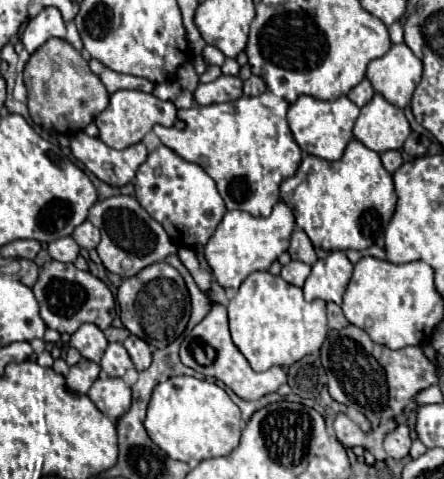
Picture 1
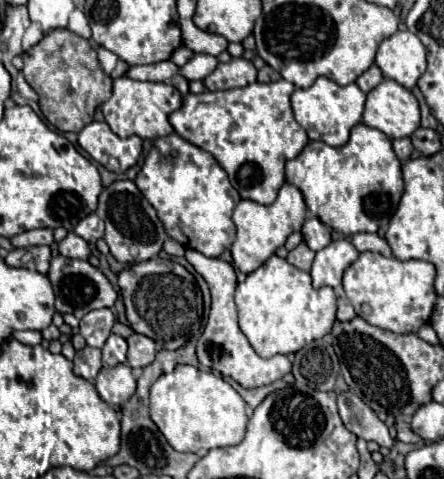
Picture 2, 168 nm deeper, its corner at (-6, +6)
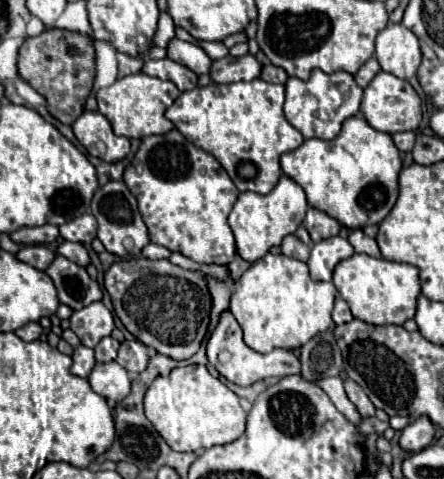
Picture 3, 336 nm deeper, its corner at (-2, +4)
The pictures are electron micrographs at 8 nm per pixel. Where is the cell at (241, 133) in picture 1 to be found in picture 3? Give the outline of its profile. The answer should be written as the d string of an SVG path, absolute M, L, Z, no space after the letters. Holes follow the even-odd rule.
M261 78L251 82L233 84L209 84L205 88L193 88L183 92L165 116L175 128L197 148L213 154L225 168L239 192L269 194L279 178L279 158L303 144L303 134L293 128L283 114L283 84L269 84Z

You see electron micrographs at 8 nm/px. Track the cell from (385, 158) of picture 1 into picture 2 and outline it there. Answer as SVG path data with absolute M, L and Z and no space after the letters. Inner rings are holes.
M397 138L397 140L393 140L393 150L395 150L397 158L401 162L405 162L411 156L411 152L413 152L413 144L411 144L409 138Z

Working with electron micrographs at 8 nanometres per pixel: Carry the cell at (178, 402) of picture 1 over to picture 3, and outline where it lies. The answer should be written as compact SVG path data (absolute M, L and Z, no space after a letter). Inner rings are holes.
M189 364L183 368L171 370L169 376L159 376L153 380L153 384L145 394L145 416L175 452L197 452L201 448L235 442L245 432L247 414L239 404L239 396L231 392L219 378L213 378L205 366Z

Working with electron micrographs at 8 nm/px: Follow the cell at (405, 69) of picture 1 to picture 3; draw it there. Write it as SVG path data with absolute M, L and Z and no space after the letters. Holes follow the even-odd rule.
M389 24L377 34L375 58L379 60L381 70L409 80L417 74L421 64L421 50L415 34L403 24Z

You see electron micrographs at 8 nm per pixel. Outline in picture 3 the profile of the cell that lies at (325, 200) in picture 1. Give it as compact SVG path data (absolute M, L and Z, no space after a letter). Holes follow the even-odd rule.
M353 116L347 122L343 122L343 128L337 138L333 140L319 140L311 138L305 140L297 150L291 150L281 156L281 170L285 176L295 180L307 194L307 202L321 210L327 212L331 218L335 218L341 226L345 228L365 228L379 224L393 208L399 192L397 176L401 170L401 156L399 150L395 148L393 140L389 134L373 130L361 116Z

